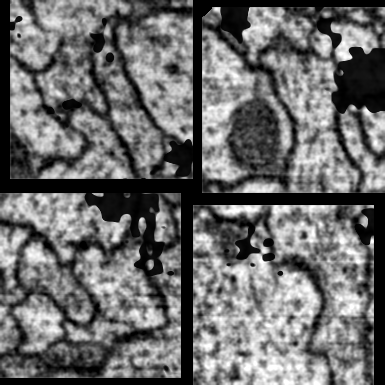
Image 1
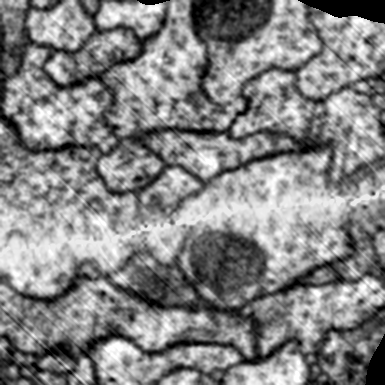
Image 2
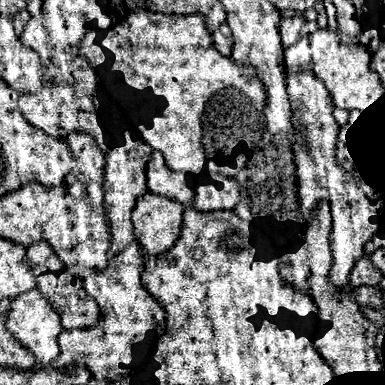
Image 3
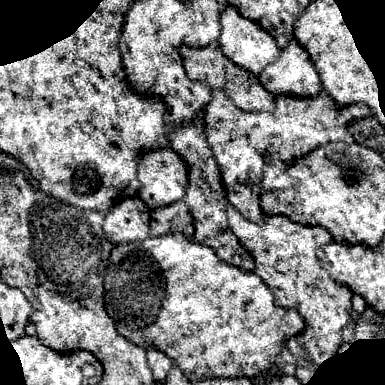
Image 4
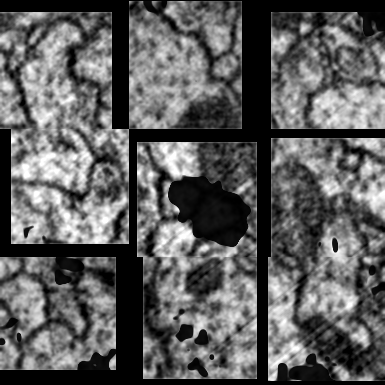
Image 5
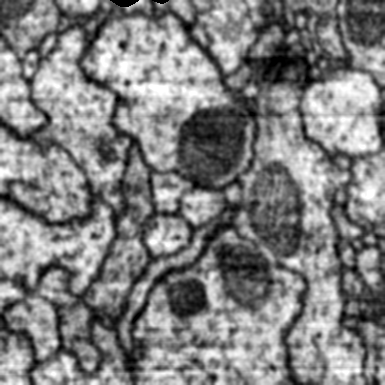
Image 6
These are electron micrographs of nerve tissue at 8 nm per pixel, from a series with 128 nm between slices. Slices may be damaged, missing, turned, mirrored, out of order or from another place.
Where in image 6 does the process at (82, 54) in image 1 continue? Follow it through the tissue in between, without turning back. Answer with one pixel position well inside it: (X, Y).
(80, 112)

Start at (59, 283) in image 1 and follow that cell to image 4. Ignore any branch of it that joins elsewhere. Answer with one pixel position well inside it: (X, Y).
(208, 65)

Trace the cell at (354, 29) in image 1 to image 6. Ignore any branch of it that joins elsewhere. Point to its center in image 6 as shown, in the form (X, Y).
(342, 111)

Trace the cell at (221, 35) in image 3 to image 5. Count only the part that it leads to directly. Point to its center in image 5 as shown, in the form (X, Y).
(225, 68)

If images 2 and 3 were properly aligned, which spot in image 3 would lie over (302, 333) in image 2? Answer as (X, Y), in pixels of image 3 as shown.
(284, 33)

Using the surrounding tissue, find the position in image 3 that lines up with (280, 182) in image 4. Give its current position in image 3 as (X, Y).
(49, 180)

